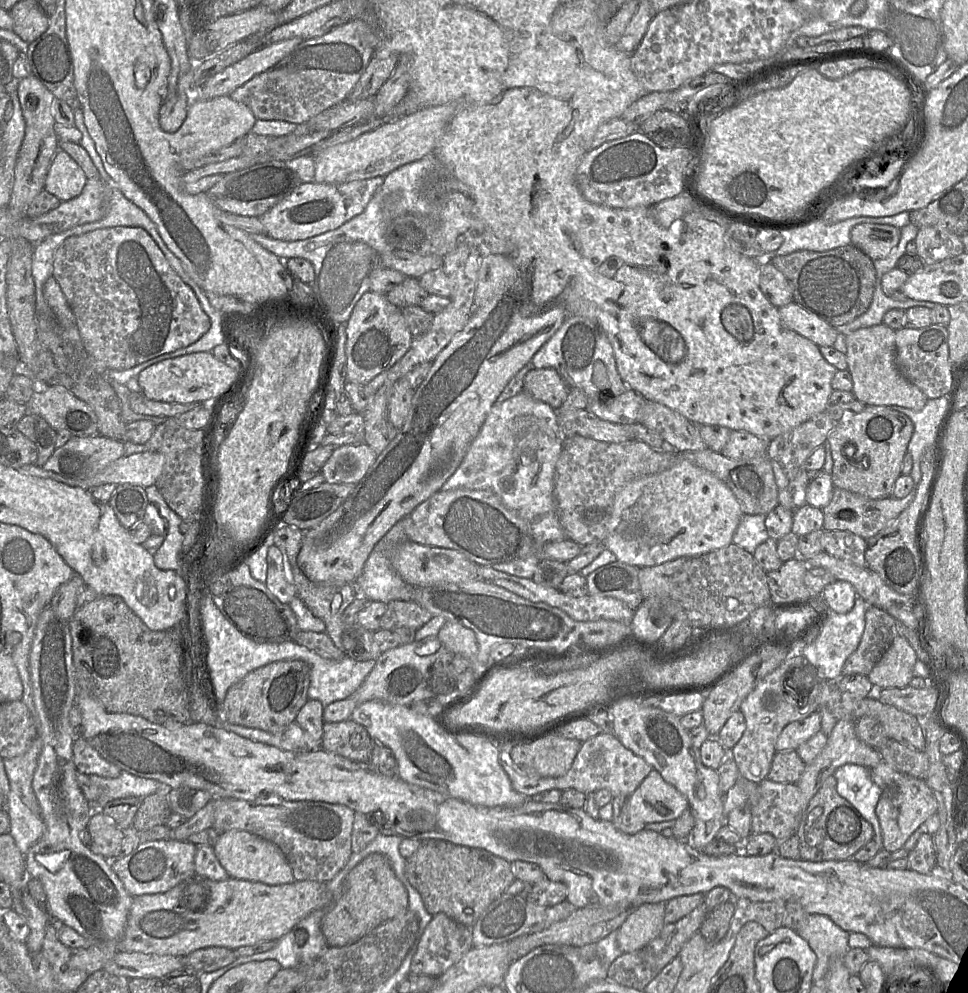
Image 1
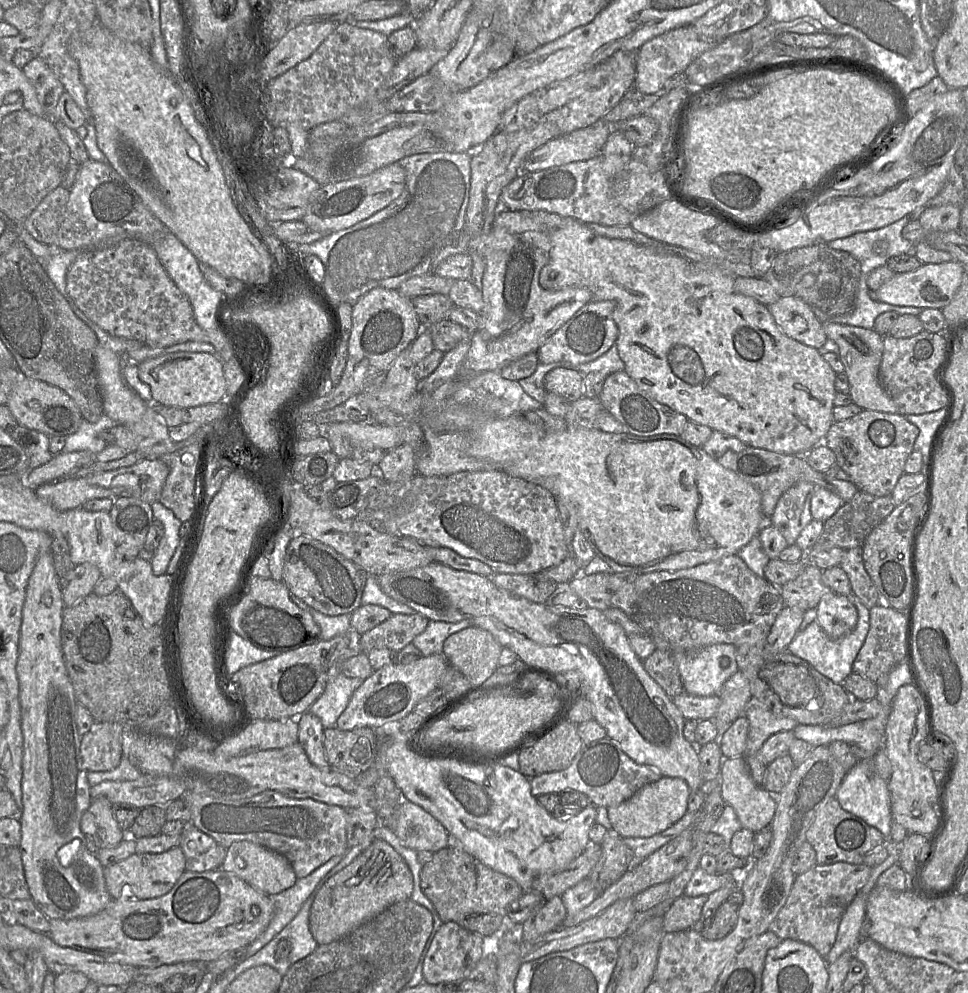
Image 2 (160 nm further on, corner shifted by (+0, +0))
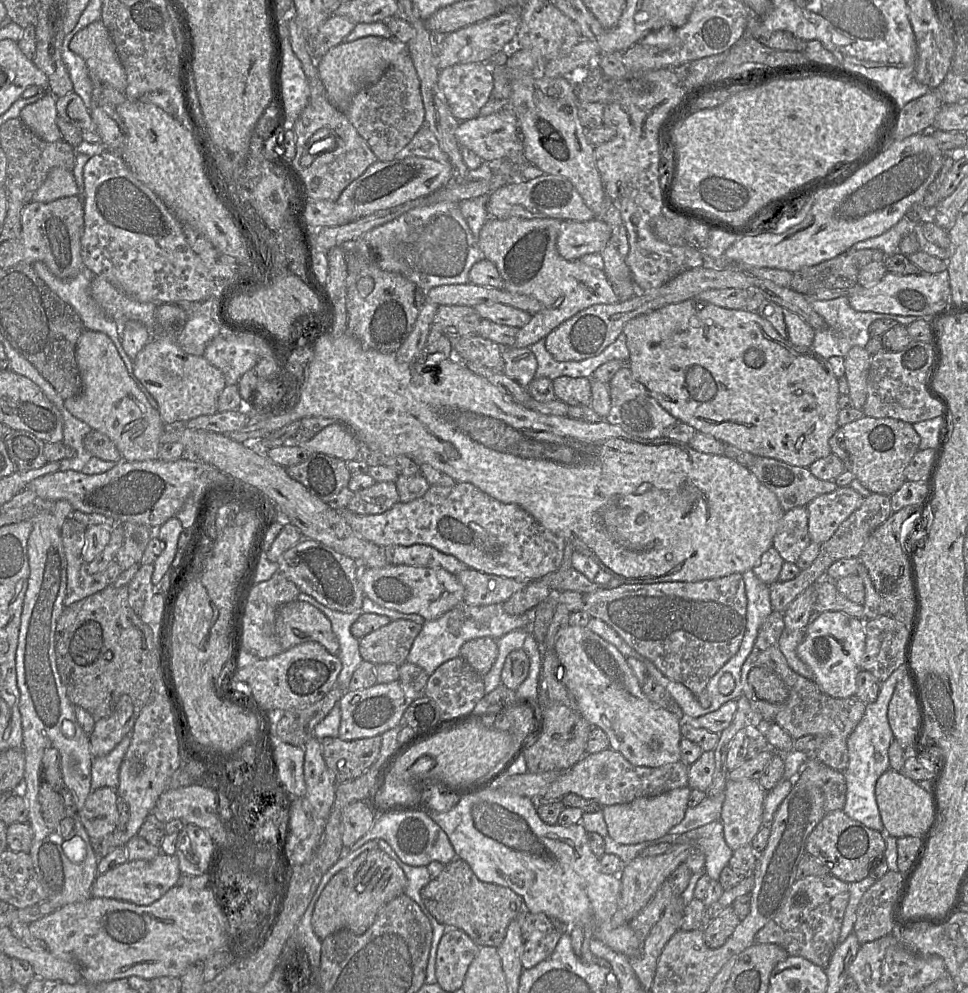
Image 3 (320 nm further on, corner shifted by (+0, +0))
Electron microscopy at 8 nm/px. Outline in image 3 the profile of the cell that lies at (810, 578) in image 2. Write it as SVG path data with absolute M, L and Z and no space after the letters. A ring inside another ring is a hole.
M823 577L818 584L818 593L813 605L816 612L840 611L858 619L865 620L863 605L844 597L836 588L834 581Z

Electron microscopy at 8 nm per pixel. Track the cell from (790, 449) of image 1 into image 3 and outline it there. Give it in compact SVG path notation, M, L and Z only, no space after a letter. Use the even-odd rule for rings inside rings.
M799 506L786 511L773 538L773 546L782 559L797 563L810 542L807 508Z

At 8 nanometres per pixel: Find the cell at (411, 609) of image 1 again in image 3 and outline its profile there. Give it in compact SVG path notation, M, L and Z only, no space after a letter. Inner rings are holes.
M410 620L391 621L359 639L359 652L364 661L374 665L404 664L422 625Z

